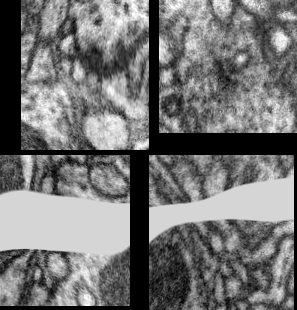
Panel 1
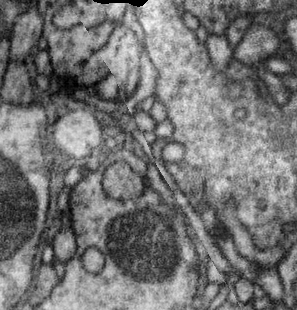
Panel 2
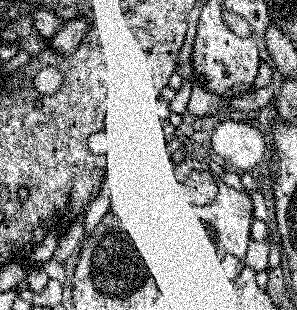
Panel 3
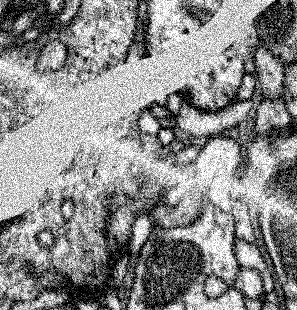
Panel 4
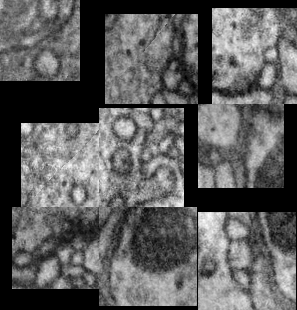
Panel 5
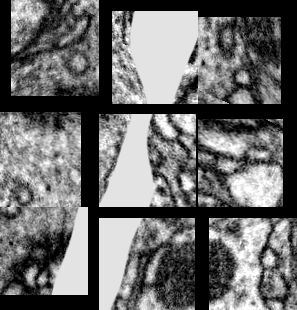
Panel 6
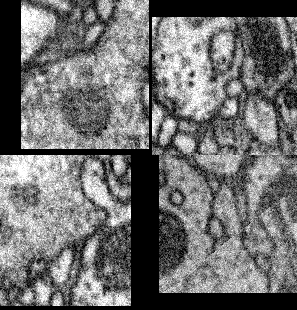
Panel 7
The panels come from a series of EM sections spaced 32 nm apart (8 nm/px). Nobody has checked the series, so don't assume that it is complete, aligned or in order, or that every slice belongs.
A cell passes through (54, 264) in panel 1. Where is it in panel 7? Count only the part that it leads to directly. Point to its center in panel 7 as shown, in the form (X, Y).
(256, 241)

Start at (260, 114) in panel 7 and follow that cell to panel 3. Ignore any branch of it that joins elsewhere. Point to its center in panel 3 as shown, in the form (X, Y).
(284, 54)

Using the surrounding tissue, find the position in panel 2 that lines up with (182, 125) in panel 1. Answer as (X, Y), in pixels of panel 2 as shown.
(181, 171)

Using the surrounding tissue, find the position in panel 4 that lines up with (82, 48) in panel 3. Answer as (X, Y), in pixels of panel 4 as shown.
(76, 25)

